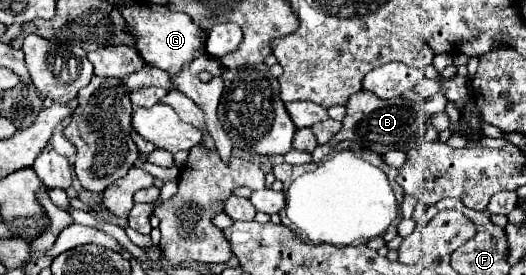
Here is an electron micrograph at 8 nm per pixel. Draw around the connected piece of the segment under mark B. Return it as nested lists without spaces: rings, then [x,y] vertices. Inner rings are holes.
[[[359,91],[355,95],[349,97],[347,101],[347,115],[343,119],[343,127],[341,131],[331,137],[325,145],[319,145],[311,155],[313,161],[321,161],[323,155],[327,155],[329,151],[333,151],[341,141],[357,141],[363,149],[371,149],[375,153],[387,153],[391,149],[397,151],[409,151],[415,149],[415,145],[425,145],[437,139],[437,131],[433,129],[429,117],[423,113],[421,105],[407,101],[403,97],[397,99],[389,99],[383,101],[379,97],[375,97],[375,93],[371,91]]]

